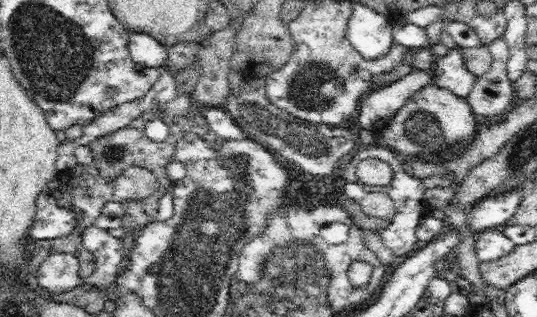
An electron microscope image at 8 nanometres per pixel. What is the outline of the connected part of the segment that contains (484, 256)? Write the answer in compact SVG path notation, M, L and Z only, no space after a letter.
M502 227L480 232L475 238L475 252L481 263L497 261L508 255L515 247L515 244L502 232Z

